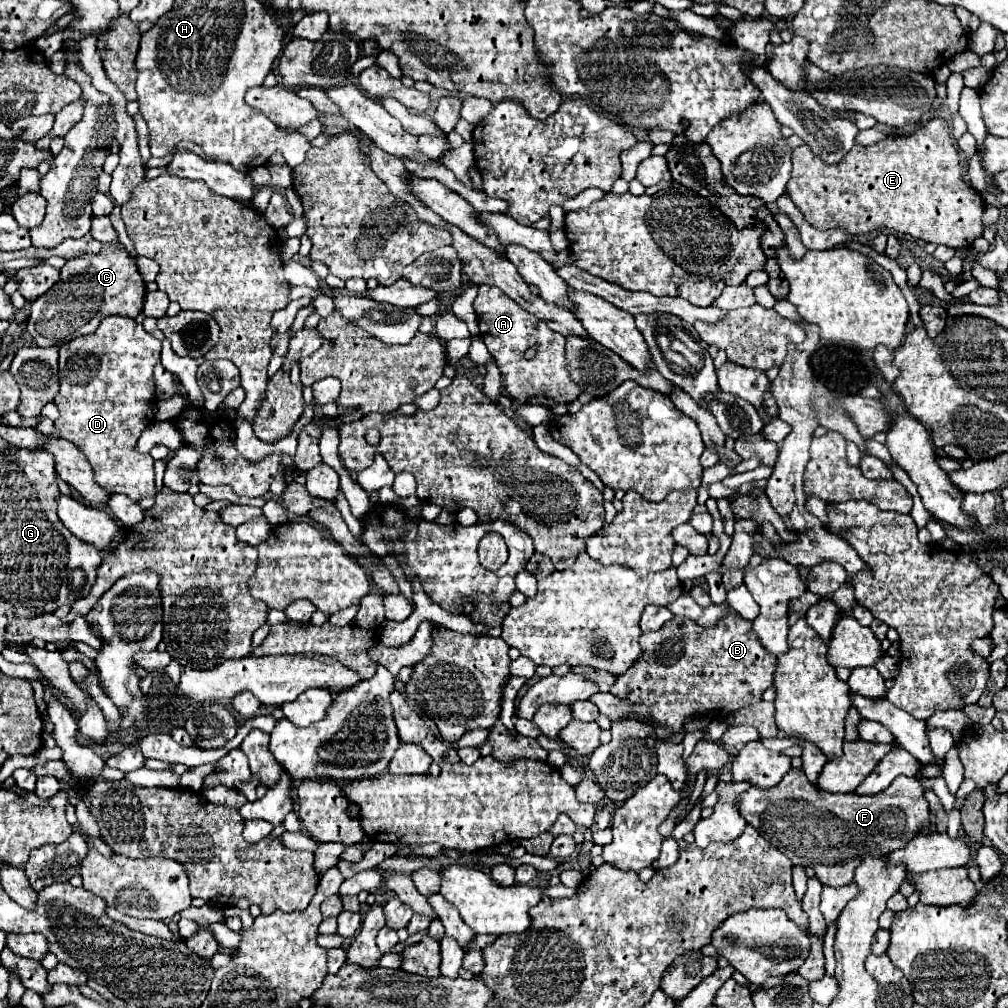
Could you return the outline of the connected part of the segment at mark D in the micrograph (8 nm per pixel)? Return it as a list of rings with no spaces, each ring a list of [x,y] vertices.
[[[107,317],[91,335],[81,335],[61,345],[59,373],[61,389],[53,403],[59,409],[53,439],[67,439],[89,459],[95,481],[111,491],[123,493],[133,501],[155,497],[151,455],[135,451],[137,439],[153,423],[155,385],[153,367],[159,363],[161,341],[149,335],[143,325],[127,317]]]

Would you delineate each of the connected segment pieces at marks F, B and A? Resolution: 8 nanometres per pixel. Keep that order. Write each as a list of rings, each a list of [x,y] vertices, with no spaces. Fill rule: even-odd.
[[[791,769],[783,781],[773,789],[757,789],[751,787],[745,793],[741,793],[741,801],[737,801],[741,817],[757,829],[761,837],[771,841],[781,853],[785,853],[793,865],[797,867],[813,867],[817,873],[817,879],[823,885],[831,887],[843,887],[853,881],[853,873],[857,865],[861,863],[861,857],[865,853],[891,853],[895,849],[901,849],[901,845],[907,845],[917,831],[927,827],[929,823],[929,803],[923,797],[923,789],[915,777],[897,777],[885,791],[877,795],[831,795],[825,791],[819,791],[813,783],[807,781],[803,771]]]
[[[735,611],[711,629],[703,629],[687,617],[673,617],[659,631],[641,635],[643,655],[611,687],[613,695],[651,709],[653,721],[661,725],[655,727],[657,739],[667,739],[669,733],[681,731],[683,719],[691,715],[725,719],[737,709],[761,701],[763,691],[773,685],[777,657],[765,653],[751,621],[745,621]]]
[[[491,285],[479,287],[479,295],[473,303],[473,309],[479,321],[479,335],[501,369],[503,389],[509,399],[521,405],[531,403],[549,407],[549,399],[553,405],[567,405],[581,395],[581,387],[569,377],[567,371],[563,335],[551,331],[541,319],[527,313],[501,289]],[[529,347],[537,347],[537,355],[533,359],[525,359],[525,351]]]

